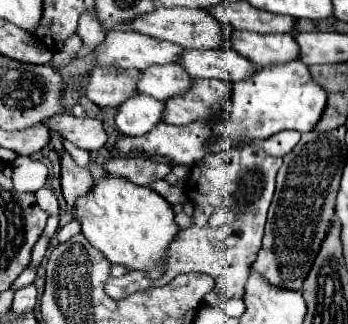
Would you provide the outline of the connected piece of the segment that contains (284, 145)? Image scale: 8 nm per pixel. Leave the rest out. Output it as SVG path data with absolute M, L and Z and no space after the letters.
M285 130L285 132L279 132L279 134L275 134L275 136L271 136L269 140L263 140L263 142L257 142L259 146L263 146L263 150L267 152L267 154L271 154L271 156L287 156L293 148L295 148L295 144L299 142L299 138L301 138L301 134L299 132L295 132L295 130Z

